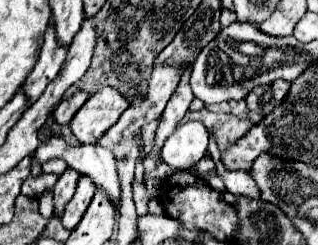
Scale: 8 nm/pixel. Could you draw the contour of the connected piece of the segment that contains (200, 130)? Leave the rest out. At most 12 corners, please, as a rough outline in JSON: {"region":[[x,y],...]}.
{"region":[[180,124],[162,146],[162,162],[186,170],[204,158],[208,130]]}

